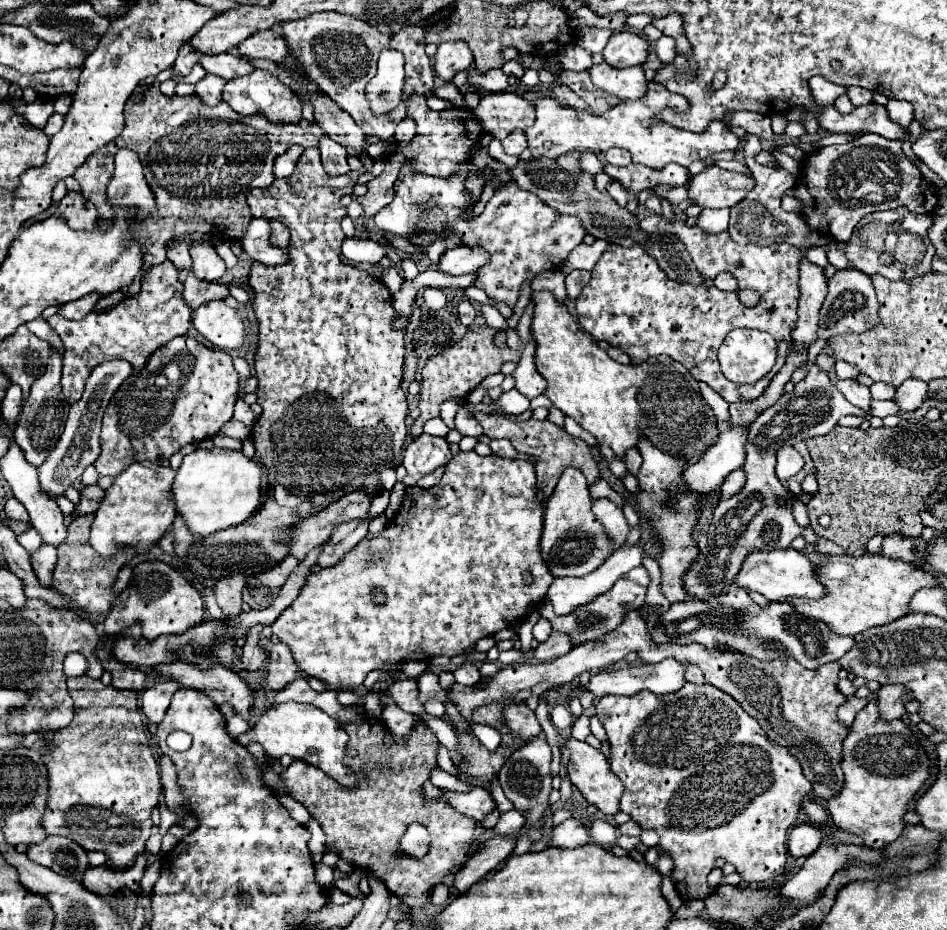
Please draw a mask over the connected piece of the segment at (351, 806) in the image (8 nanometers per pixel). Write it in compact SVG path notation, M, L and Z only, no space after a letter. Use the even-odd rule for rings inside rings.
M362 716L358 720L358 746L360 746L360 750L358 750L356 758L360 762L354 764L354 770L364 768L364 770L368 770L370 776L368 776L368 782L360 784L356 790L342 788L336 780L328 778L328 774L324 774L320 768L308 764L304 760L292 760L292 764L282 774L282 780L290 788L290 796L294 800L298 800L300 804L304 804L308 808L310 816L320 822L320 826L328 838L326 850L330 850L338 858L350 862L354 868L364 868L372 876L386 882L388 890L392 894L400 896L410 908L422 908L424 904L430 902L432 888L438 882L442 882L444 876L452 874L454 868L460 868L462 864L466 864L470 860L472 838L474 838L478 822L468 818L466 814L460 814L454 806L448 806L448 802L444 802L444 798L424 798L422 796L422 786L430 778L430 772L440 768L436 762L440 742L420 716L414 716L414 718L416 720L414 720L410 734L402 740L396 734L392 734L380 718ZM412 822L420 822L432 838L430 850L424 858L412 858L412 856L400 852L400 838L404 836L406 826Z

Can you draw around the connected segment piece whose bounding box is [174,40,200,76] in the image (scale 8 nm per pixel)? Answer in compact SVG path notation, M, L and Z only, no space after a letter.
M190 40L184 42L178 50L178 58L174 62L174 76L176 74L188 74L188 70L192 70L192 66L200 60L200 54L196 54L196 50L192 50L192 44Z

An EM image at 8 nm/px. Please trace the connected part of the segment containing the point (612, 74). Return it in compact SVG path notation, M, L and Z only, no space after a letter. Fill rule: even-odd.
M602 62L602 64L594 64L588 72L592 78L592 84L598 90L618 96L620 100L640 98L646 92L646 76L642 72L642 66L630 66L630 68L618 70Z

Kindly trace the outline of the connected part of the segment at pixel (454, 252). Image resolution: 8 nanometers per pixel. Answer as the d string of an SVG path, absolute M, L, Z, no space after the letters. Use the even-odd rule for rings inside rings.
M458 246L458 248L450 248L442 254L438 268L444 274L450 276L460 276L460 274L472 274L476 272L480 266L484 266L488 260L488 254L480 248L466 248L466 246Z

